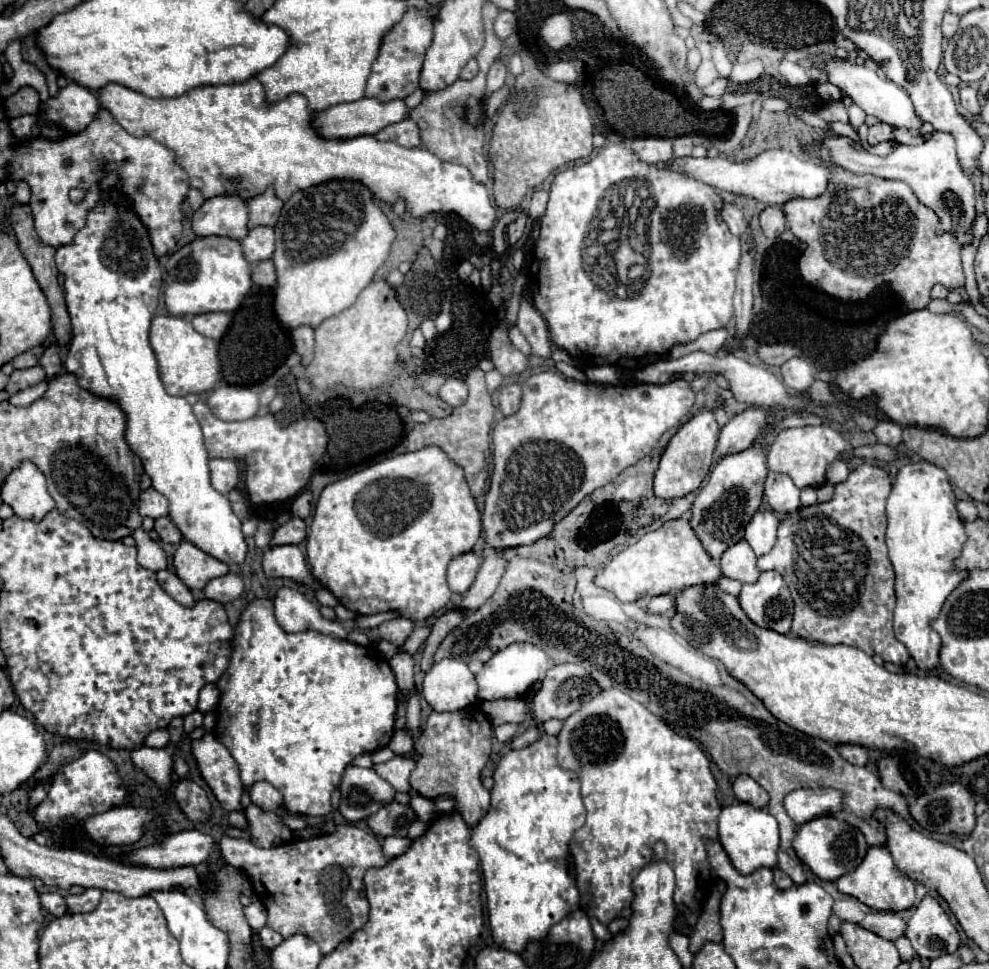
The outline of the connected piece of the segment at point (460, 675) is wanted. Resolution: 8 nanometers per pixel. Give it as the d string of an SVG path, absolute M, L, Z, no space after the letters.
M441 659L425 673L421 695L433 711L459 711L477 701L477 681L463 661Z

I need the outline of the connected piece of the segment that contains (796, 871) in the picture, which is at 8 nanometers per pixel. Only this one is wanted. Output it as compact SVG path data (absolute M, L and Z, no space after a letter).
M779 851L777 857L779 857L779 859L777 859L779 869L781 869L783 873L787 873L787 875L793 879L795 885L803 885L803 883L807 883L805 869L803 869L803 865L801 865L797 859L791 859L785 851Z

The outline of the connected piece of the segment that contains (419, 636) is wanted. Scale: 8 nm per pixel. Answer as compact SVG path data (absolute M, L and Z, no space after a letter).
M413 623L413 631L411 631L409 639L403 643L403 651L407 651L407 653L413 655L427 641L429 633L431 633L429 625L425 625L425 623Z

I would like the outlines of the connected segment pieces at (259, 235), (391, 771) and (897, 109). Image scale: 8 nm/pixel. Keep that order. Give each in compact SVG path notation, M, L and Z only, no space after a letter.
M265 225L253 227L249 235L241 241L241 245L249 263L271 259L275 251L275 231Z
M395 755L393 759L389 759L385 763L373 765L373 769L385 781L389 781L397 791L407 793L407 789L409 789L409 775L415 769L415 761L411 757L405 757L405 755Z
M795 49L795 51L791 51L791 61L801 63L803 59L815 59L815 61L811 61L813 67L823 71L827 81L833 83L835 87L839 87L843 95L851 97L853 103L859 105L867 115L873 115L873 117L881 119L883 123L889 123L891 127L907 127L907 129L911 129L913 137L919 137L919 125L923 121L921 121L921 117L917 117L917 113L913 113L913 105L911 105L905 89L901 89L899 85L895 85L889 79L879 77L867 65L857 65L857 63L851 63L849 59L819 59L819 55L821 53L813 53L809 49L803 49L803 51Z

